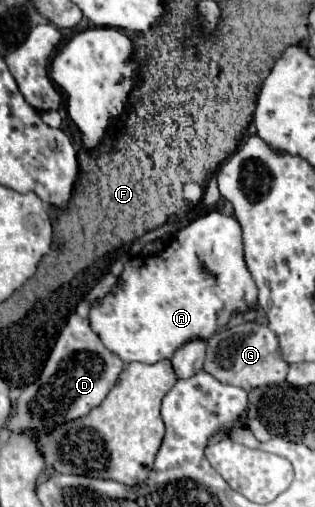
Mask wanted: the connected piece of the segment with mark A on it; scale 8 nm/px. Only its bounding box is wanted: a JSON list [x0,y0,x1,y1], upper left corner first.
[88,211,258,365]

